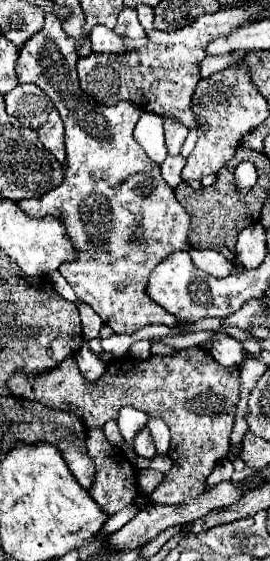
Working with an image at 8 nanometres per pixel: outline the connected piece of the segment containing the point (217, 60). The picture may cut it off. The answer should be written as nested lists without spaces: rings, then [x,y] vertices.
[[[232,53],[232,55],[226,55],[226,57],[206,57],[206,59],[198,65],[200,77],[202,77],[202,79],[204,79],[204,77],[210,77],[212,73],[216,73],[216,71],[220,71],[220,69],[226,69],[228,63],[232,63],[232,61],[236,61],[236,59],[244,57],[244,55],[246,55],[246,53]]]

